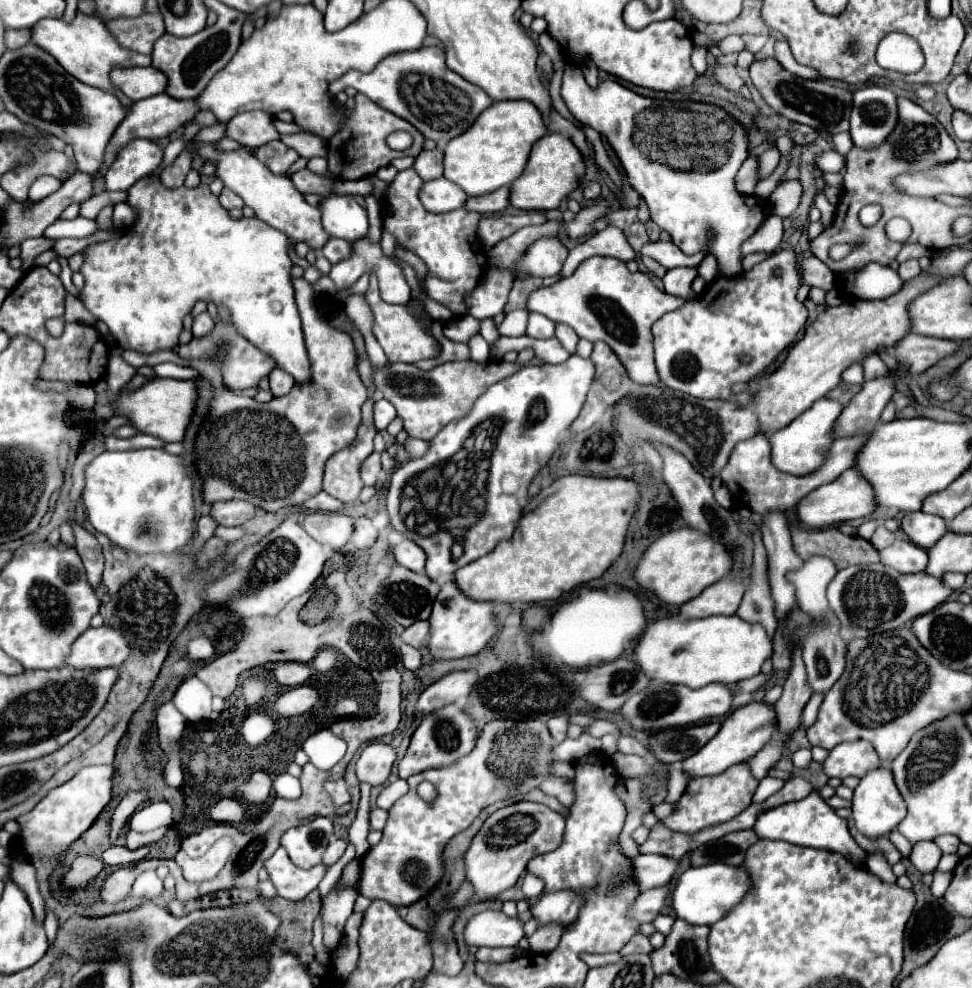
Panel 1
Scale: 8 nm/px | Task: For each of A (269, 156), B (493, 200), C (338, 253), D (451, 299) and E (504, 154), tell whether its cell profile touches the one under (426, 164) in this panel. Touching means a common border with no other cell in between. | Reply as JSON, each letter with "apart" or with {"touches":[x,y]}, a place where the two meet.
{"A":"apart","B":"apart","C":"apart","D":{"touches":[418,174]},"E":{"touches":[442,160]}}

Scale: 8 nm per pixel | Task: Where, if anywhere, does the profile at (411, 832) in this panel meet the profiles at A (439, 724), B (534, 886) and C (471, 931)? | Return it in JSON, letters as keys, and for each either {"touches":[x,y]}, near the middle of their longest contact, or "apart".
{"A":{"touches":[446,766]},"B":"apart","C":"apart"}

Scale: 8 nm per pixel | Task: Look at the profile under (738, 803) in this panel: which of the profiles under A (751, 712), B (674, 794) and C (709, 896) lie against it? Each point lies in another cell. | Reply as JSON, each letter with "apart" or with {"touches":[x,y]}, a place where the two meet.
{"A":{"touches":[717,774]},"B":{"touches":[683,791]},"C":"apart"}

